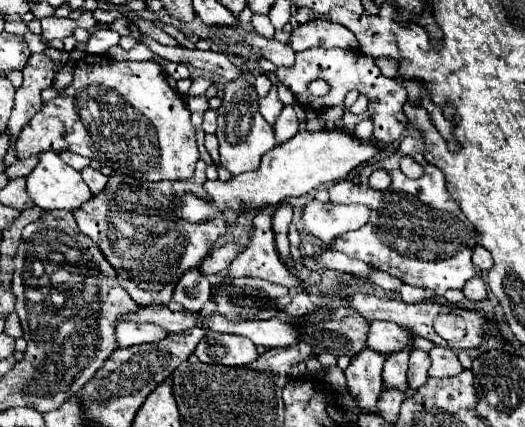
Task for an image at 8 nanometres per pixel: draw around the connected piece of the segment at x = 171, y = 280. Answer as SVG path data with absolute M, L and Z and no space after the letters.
M199 161L195 175L187 181L143 183L133 177L113 173L107 187L75 211L79 229L99 245L111 267L117 271L121 287L137 305L167 305L173 297L179 277L183 277L187 269L195 269L225 233L227 225L219 215L203 225L157 223L157 219L179 221L179 217L175 217L173 199L179 199L187 193L207 197L203 193L203 183L207 181L205 169L209 165L213 165L213 161Z

